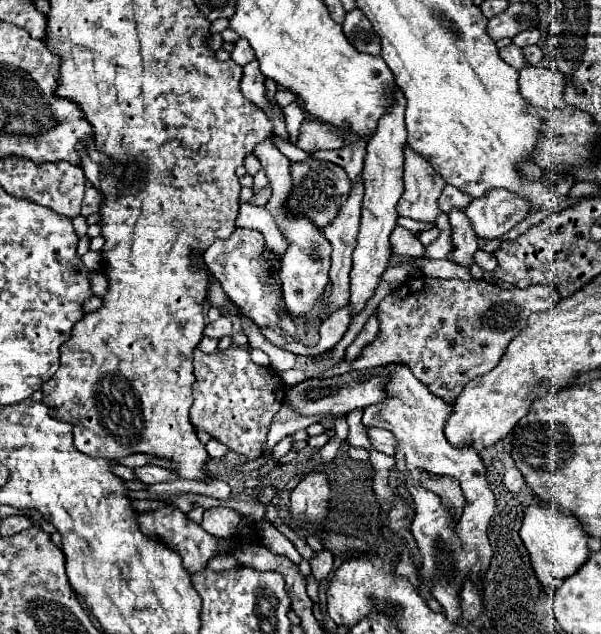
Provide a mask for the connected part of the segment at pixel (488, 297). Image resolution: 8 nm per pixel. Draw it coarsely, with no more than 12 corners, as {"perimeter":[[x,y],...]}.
{"perimeter":[[411,277],[381,331],[321,377],[407,361],[453,405],[551,285]]}

